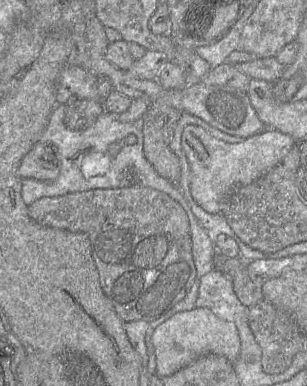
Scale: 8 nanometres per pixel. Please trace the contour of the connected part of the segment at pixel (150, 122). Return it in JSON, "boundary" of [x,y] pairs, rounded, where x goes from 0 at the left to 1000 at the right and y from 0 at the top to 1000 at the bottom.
{"boundary":[[[492,264],[453,319],[469,355],[466,391],[505,443],[583,482],[590,430],[550,373],[593,288],[531,264]]]}

